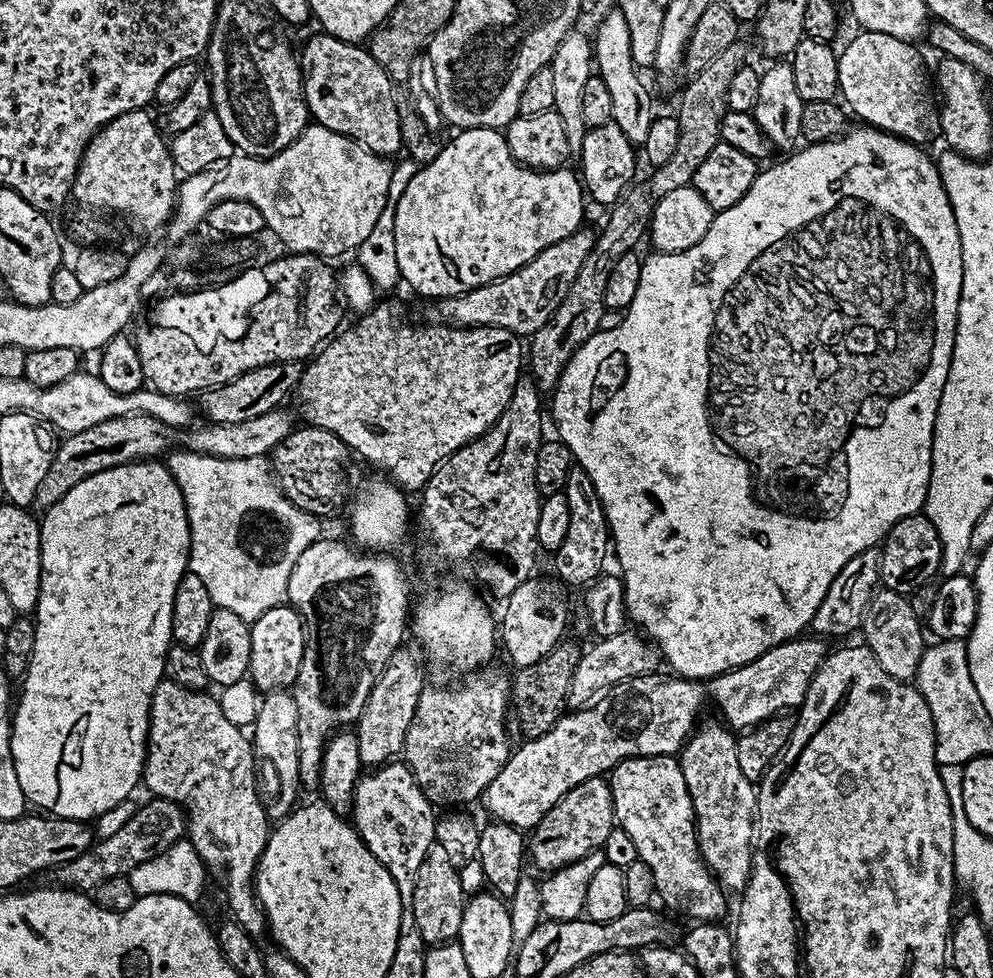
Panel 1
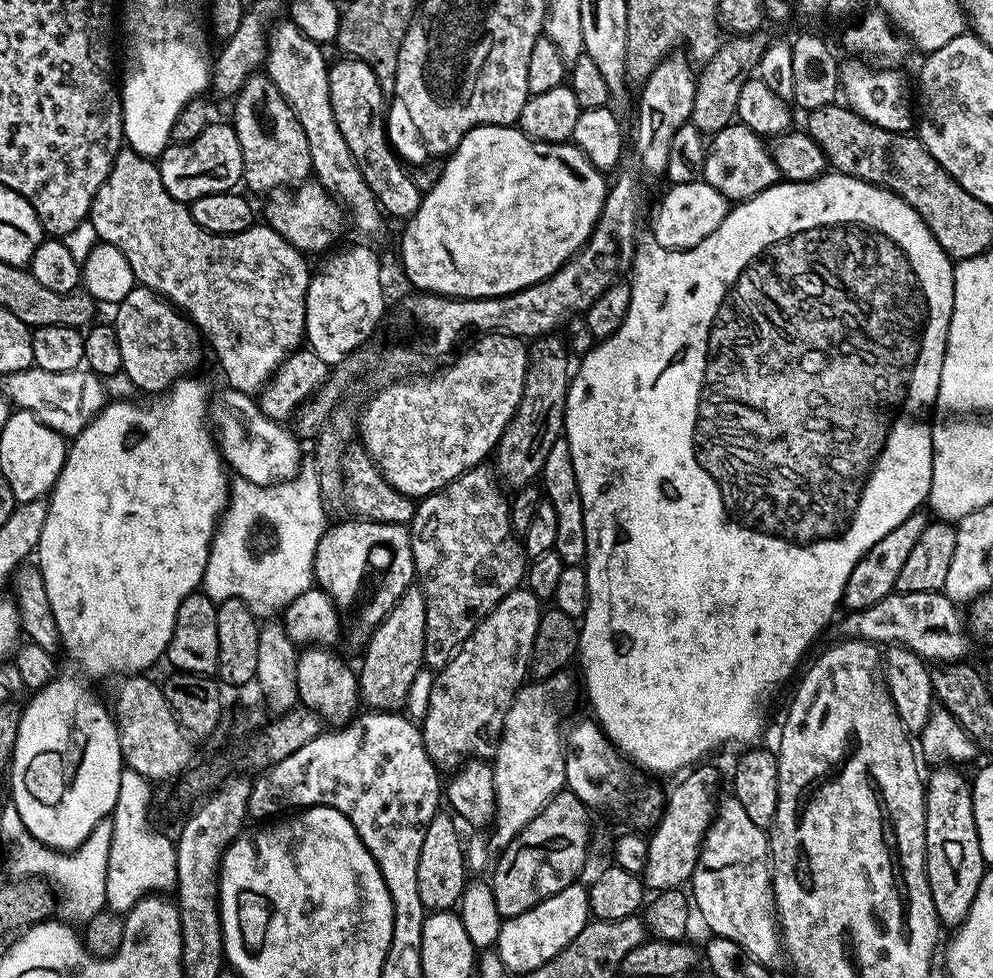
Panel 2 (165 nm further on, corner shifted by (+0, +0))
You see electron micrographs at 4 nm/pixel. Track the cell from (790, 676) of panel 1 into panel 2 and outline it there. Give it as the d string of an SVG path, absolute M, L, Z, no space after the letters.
M891 592L882 602L863 608L860 612L849 611L841 615L835 625L837 637L845 640L866 640L877 646L903 646L918 654L926 662L955 664L963 661L968 652L969 629L961 609L938 592Z

